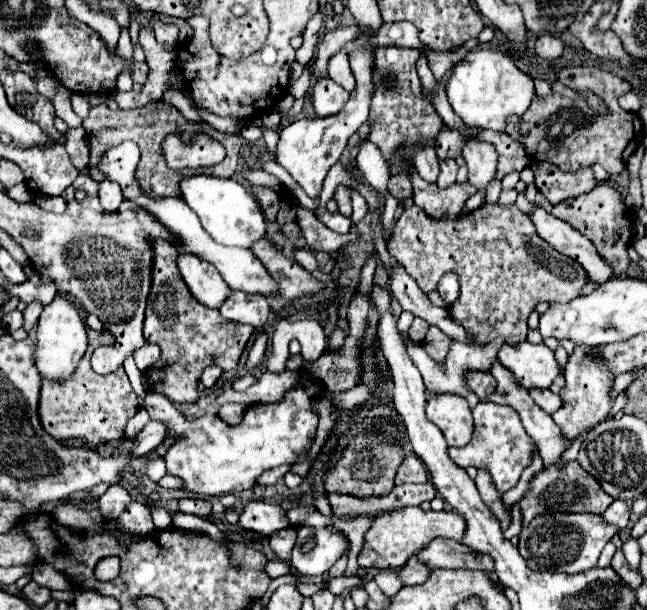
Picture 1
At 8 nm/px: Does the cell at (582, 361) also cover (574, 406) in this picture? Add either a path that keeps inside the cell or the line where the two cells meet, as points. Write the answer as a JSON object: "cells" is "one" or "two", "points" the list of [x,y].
{"cells":"one","points":[[591,388]]}

